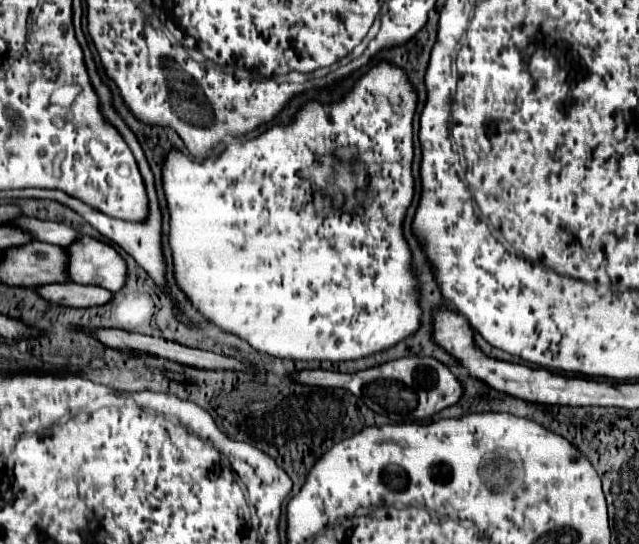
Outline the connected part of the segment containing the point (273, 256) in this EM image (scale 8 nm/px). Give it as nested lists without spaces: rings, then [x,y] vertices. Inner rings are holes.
[[[381,62],[365,74],[357,86],[347,94],[347,98],[325,106],[319,102],[307,102],[303,110],[297,114],[297,118],[289,126],[273,126],[265,134],[257,136],[257,144],[253,138],[249,140],[237,140],[227,146],[221,160],[217,162],[193,162],[187,156],[183,156],[179,150],[171,150],[171,154],[165,156],[163,166],[163,188],[171,210],[171,252],[173,252],[173,264],[175,264],[175,276],[179,282],[179,288],[187,294],[187,298],[193,302],[193,306],[213,324],[217,324],[225,332],[233,332],[239,338],[247,340],[257,352],[265,352],[269,356],[277,358],[293,358],[293,360],[357,360],[363,356],[369,356],[373,352],[385,350],[403,338],[411,336],[419,328],[419,308],[417,308],[417,278],[411,274],[411,252],[407,248],[407,242],[403,238],[403,224],[407,206],[413,200],[413,176],[411,176],[411,160],[413,160],[413,114],[415,114],[417,96],[411,88],[407,76],[403,70],[389,62]],[[355,146],[359,150],[359,164],[365,168],[368,177],[366,180],[367,189],[361,190],[356,197],[359,201],[359,210],[349,212],[343,206],[331,204],[331,212],[327,216],[317,214],[315,202],[313,202],[313,188],[307,180],[301,178],[301,170],[305,166],[311,166],[317,162],[317,156],[351,148]],[[371,187],[376,187],[376,194],[371,195]],[[370,194],[373,202],[368,201]]]

